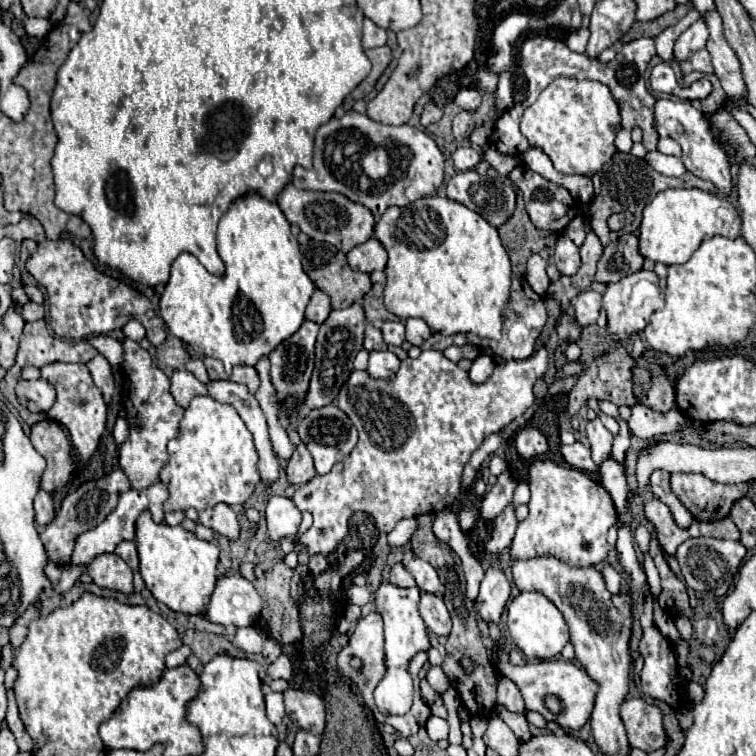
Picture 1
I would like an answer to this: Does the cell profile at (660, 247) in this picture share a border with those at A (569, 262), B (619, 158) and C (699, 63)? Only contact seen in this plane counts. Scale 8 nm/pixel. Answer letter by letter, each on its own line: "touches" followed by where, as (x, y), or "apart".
A: apart
B: touches (673, 188)
C: apart

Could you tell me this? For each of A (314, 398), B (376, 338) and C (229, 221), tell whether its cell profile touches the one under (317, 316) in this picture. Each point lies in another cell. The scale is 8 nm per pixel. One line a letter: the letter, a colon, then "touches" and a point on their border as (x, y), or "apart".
A: touches (326, 317)
B: apart
C: touches (307, 303)

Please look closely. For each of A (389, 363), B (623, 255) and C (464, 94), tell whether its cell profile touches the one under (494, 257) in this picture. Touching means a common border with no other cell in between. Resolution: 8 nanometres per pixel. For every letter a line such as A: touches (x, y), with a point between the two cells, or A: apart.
A: apart
B: apart
C: apart

